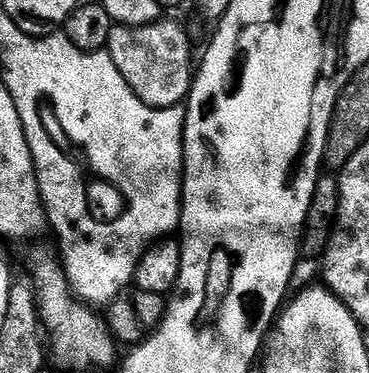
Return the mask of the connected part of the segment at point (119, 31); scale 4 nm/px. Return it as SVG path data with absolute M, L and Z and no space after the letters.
M160 19L152 25L114 24L105 51L117 63L121 79L129 83L133 95L154 109L183 105L191 92L193 61L191 41L175 21Z

